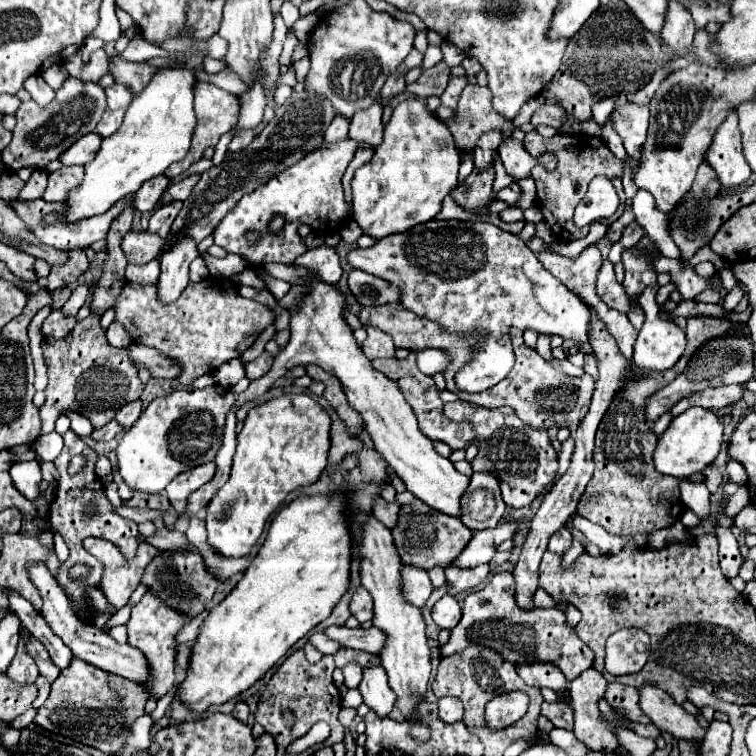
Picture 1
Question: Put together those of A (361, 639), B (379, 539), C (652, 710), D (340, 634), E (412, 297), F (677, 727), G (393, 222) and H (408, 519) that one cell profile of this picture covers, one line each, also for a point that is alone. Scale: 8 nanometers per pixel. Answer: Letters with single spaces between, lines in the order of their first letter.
A D
B
C F
E
G
H

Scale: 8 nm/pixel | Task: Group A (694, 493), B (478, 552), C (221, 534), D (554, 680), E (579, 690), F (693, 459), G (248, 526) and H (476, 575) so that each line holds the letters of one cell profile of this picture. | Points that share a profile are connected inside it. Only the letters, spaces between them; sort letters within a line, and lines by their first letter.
A
B
C G
D
E
F
H

